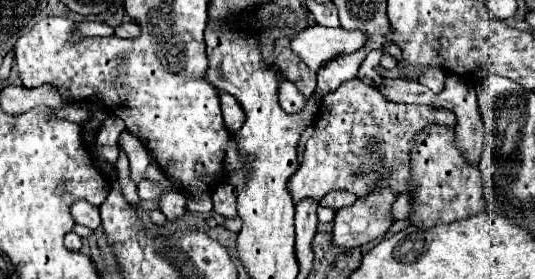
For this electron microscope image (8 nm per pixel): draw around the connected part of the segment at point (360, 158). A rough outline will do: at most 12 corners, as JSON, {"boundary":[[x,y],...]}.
{"boundary":[[359,78],[321,100],[293,200],[395,196],[411,140],[445,108],[389,102]]}

